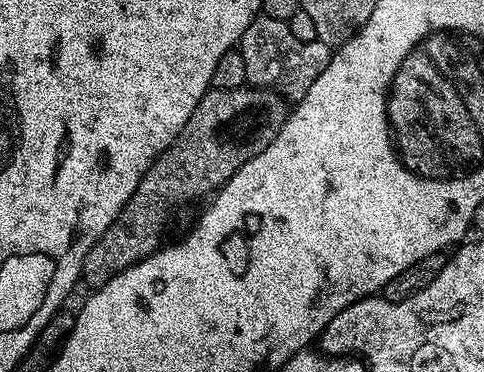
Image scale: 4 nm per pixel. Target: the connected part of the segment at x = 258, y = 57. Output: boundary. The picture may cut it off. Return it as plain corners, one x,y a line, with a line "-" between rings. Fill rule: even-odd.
259,16
248,24
242,33
240,49
244,56
244,72
247,83
251,87
262,87
272,90
286,100
301,100
312,88
314,78
324,72
330,62
331,47
324,43
314,41
304,43
296,40
289,31
288,22
281,22
275,18

